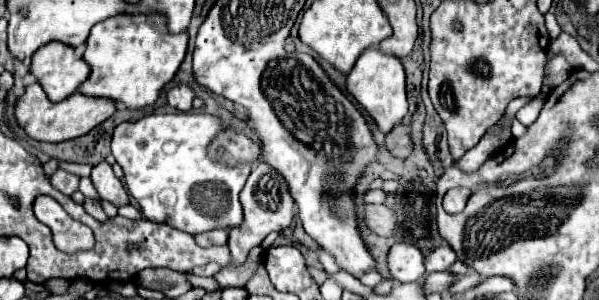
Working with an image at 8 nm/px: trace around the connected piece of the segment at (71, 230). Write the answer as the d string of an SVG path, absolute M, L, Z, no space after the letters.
M37 197L33 207L35 207L35 217L51 229L53 243L57 249L75 253L83 249L91 249L95 245L93 231L87 225L71 219L55 199Z

